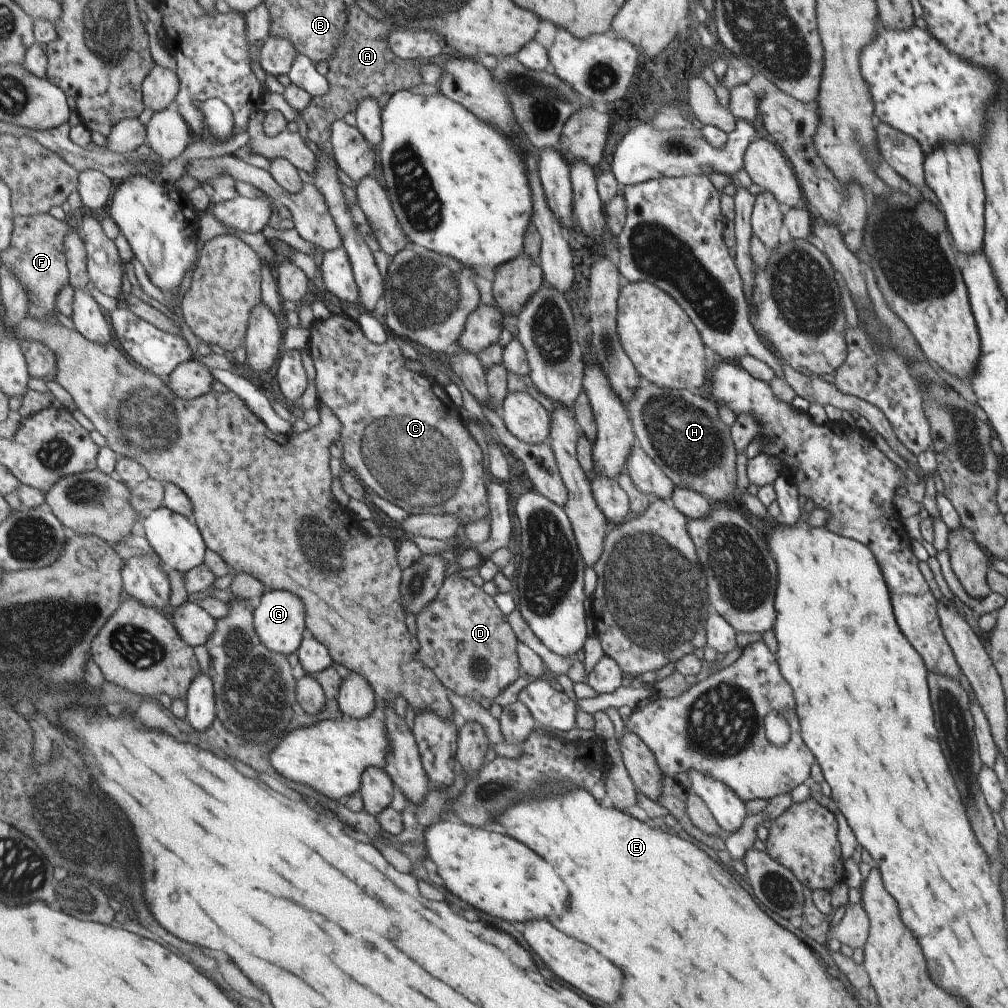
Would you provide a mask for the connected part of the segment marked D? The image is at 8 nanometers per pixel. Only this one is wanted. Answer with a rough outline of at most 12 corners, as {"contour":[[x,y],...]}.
{"contour":[[450,575],[415,616],[416,660],[457,696],[522,676],[516,634]]}

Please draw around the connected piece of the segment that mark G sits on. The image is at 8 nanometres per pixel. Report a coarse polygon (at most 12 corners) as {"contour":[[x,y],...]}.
{"contour":[[288,590],[260,596],[253,626],[287,657],[306,635],[302,600]]}

